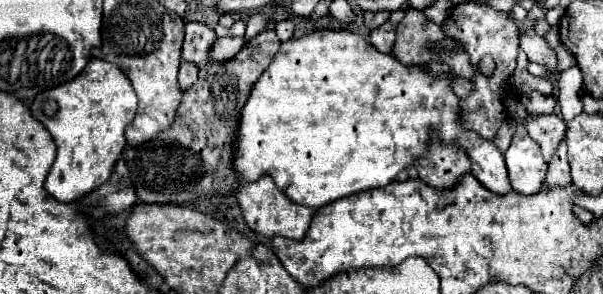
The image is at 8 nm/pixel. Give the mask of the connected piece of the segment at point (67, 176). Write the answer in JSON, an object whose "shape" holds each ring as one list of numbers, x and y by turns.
{"shape":[[97,57,85,65,75,81,37,95,31,103,31,113,49,129,57,143,57,159,45,179,49,195,69,203,103,185,127,147,125,127,135,119,135,111,137,95,127,75]]}

